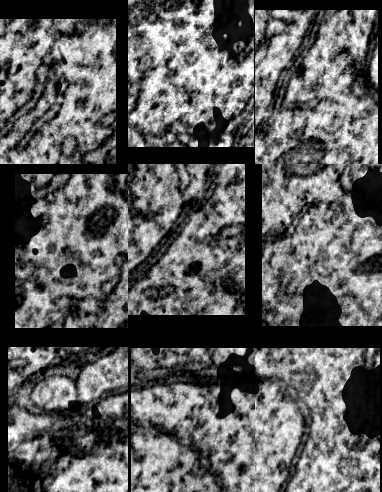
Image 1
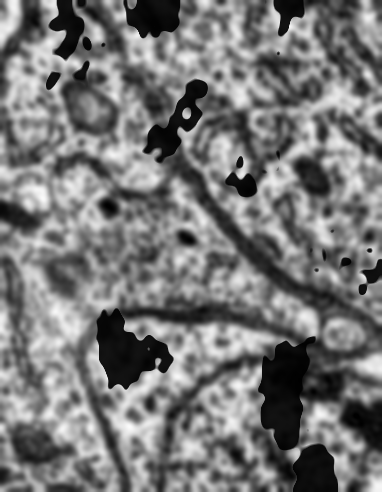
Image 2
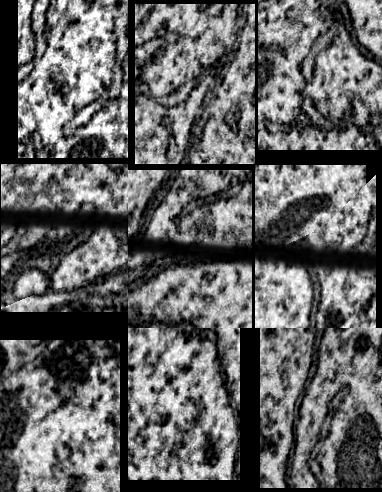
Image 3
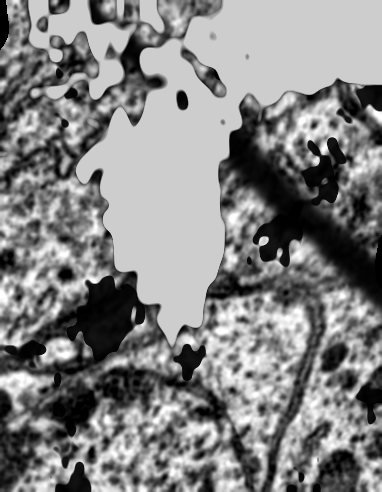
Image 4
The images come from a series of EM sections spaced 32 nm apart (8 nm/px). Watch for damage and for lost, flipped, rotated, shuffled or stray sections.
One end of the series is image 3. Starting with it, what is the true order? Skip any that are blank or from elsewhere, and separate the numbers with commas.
3, 4, 1, 2

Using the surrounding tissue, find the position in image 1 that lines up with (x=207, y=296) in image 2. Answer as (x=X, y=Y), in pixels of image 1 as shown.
(x=187, y=358)

